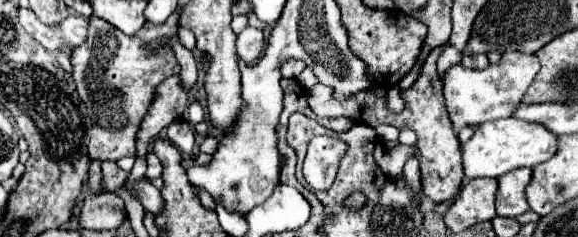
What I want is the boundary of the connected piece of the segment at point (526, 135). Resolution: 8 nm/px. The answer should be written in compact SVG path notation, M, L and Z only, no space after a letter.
M515 117L489 121L475 129L475 135L463 145L463 171L467 179L501 177L519 167L533 167L557 153L557 135L543 125Z

